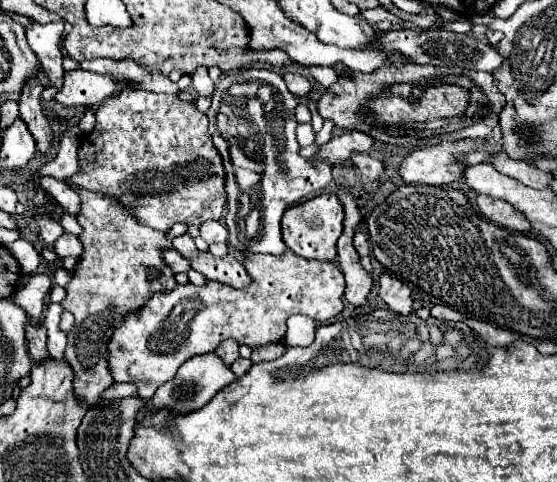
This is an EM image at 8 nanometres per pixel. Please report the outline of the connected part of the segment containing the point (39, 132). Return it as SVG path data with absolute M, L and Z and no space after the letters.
M31 77L21 93L19 93L19 115L23 117L23 121L27 123L29 131L33 133L35 141L37 141L37 149L39 151L47 151L51 147L51 127L41 111L41 93L43 93L43 85L39 83L37 77Z

